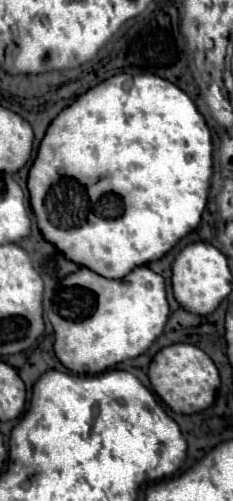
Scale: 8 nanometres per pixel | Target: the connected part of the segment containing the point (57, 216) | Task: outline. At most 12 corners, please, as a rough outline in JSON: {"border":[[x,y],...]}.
{"border":[[120,73],[51,121],[45,241],[107,279],[199,227],[211,133]]}

